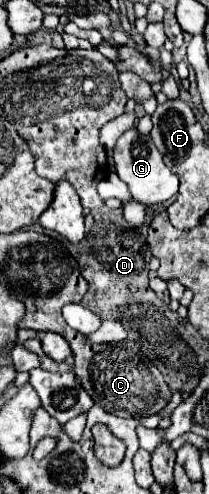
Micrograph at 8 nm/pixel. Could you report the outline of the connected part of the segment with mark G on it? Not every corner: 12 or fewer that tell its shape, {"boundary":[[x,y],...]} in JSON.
{"boundary":[[127,130],[113,148],[133,200],[169,200],[177,176],[149,136]]}

